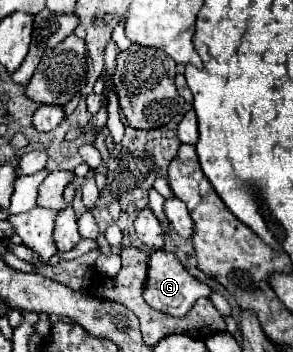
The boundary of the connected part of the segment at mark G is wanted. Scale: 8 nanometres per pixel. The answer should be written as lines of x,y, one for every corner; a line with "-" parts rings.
155,250
149,256
149,278
147,278
147,286
145,286
145,300
151,308
171,314
171,316
185,316
191,306
199,300
199,298
207,298
213,290
207,284
197,282
177,260
175,254
165,252
165,250

